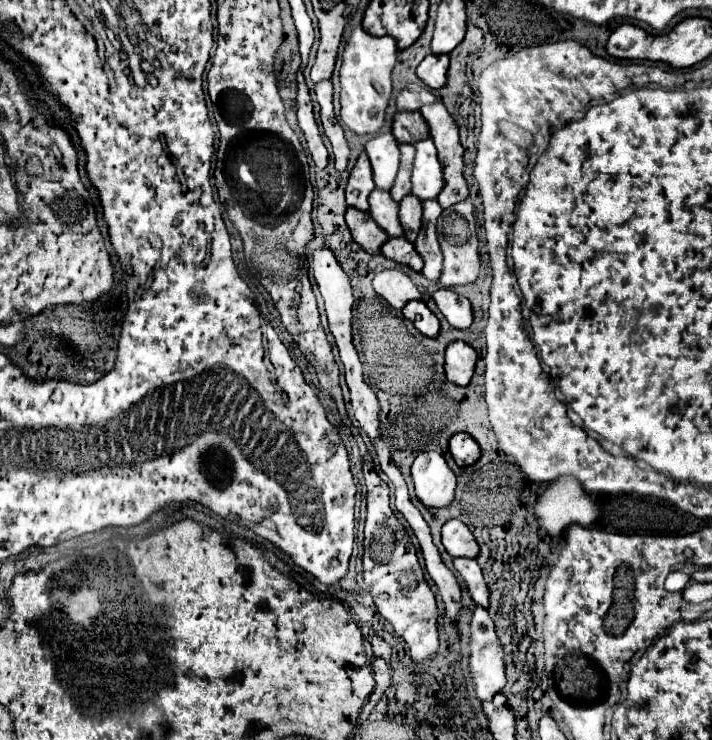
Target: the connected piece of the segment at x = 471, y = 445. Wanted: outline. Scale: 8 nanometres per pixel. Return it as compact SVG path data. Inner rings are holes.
M465 432L455 434L455 436L451 438L451 442L449 442L449 448L451 448L453 460L455 460L457 466L461 466L461 468L475 464L475 462L479 460L479 456L481 456L479 444L477 444L469 434L465 434Z

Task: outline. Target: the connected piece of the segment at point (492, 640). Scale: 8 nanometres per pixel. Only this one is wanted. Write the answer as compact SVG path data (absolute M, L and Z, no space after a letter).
M481 606L473 612L471 622L471 676L479 700L491 700L505 688L503 646L495 634L495 624L489 612Z

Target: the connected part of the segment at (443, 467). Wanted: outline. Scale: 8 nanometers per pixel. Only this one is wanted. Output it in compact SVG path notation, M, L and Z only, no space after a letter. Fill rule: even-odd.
M421 452L411 466L415 494L431 508L445 508L455 498L457 478L439 452Z

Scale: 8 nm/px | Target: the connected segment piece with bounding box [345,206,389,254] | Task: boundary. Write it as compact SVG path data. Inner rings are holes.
M347 208L345 214L347 226L351 230L353 240L369 254L379 254L381 244L385 244L385 240L389 238L377 224L375 220L369 216L369 212L361 212L357 208Z

